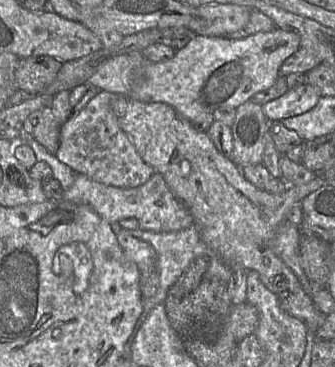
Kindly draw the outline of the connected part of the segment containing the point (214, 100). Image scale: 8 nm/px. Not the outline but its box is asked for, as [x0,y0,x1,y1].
[130,27,299,122]

